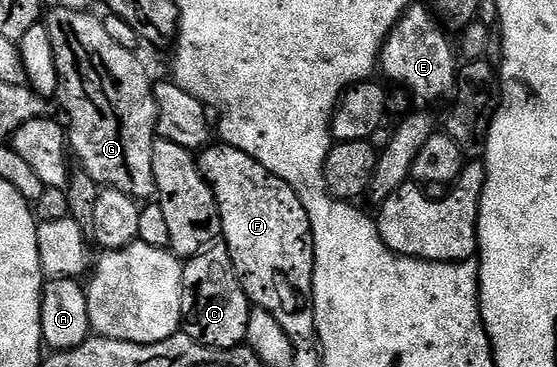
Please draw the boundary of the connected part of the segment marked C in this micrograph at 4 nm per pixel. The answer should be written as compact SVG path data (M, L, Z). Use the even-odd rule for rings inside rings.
M226 247L212 253L203 251L183 265L183 290L181 291L182 336L188 337L208 349L237 349L247 340L247 328L253 308L239 281Z

